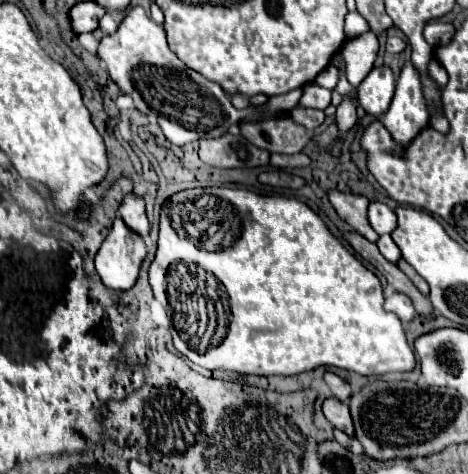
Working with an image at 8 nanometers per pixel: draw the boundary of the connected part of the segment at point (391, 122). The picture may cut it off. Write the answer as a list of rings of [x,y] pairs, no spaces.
[[[402,68],[402,76],[396,82],[396,92],[388,112],[382,116],[382,124],[386,130],[390,130],[392,140],[398,142],[400,146],[408,146],[416,138],[416,134],[420,134],[420,130],[428,126],[428,110],[422,94],[422,84],[414,68]]]

